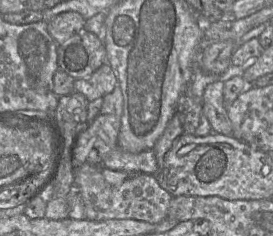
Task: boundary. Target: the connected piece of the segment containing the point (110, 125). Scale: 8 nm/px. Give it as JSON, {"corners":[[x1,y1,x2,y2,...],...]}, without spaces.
{"corners":[[99,114,85,130,76,136,73,147,73,162,75,167,88,163,100,170,107,168,113,171,123,171,129,175,143,173,157,174,157,158,153,149,140,153,131,153,118,145,120,125,121,116]]}

